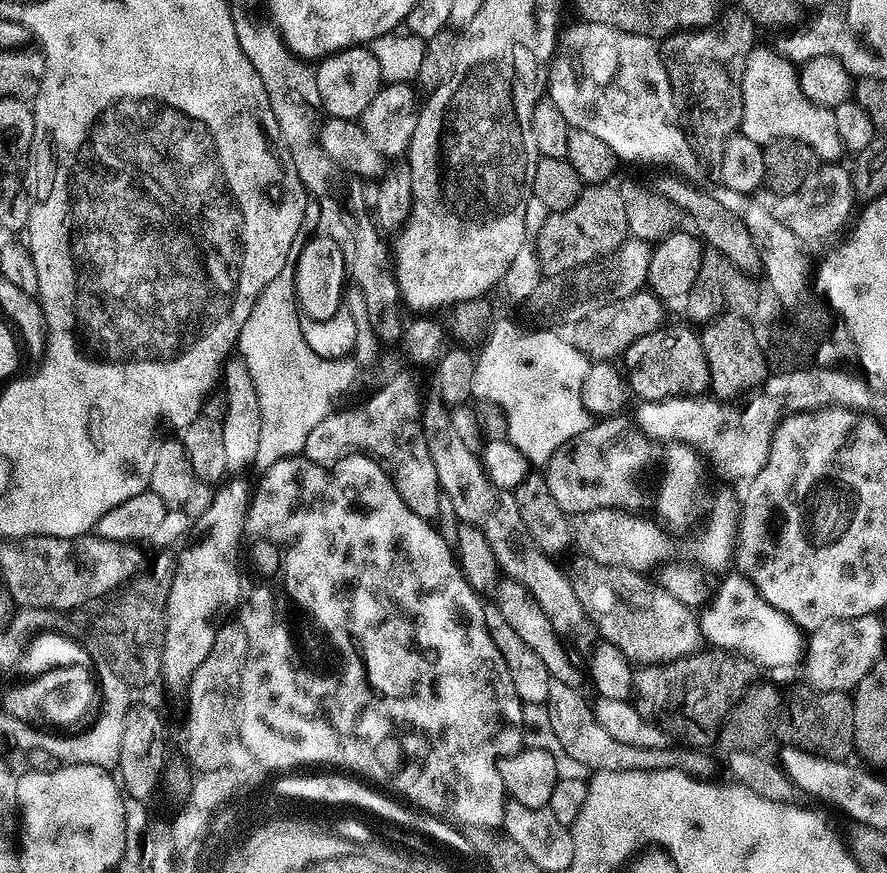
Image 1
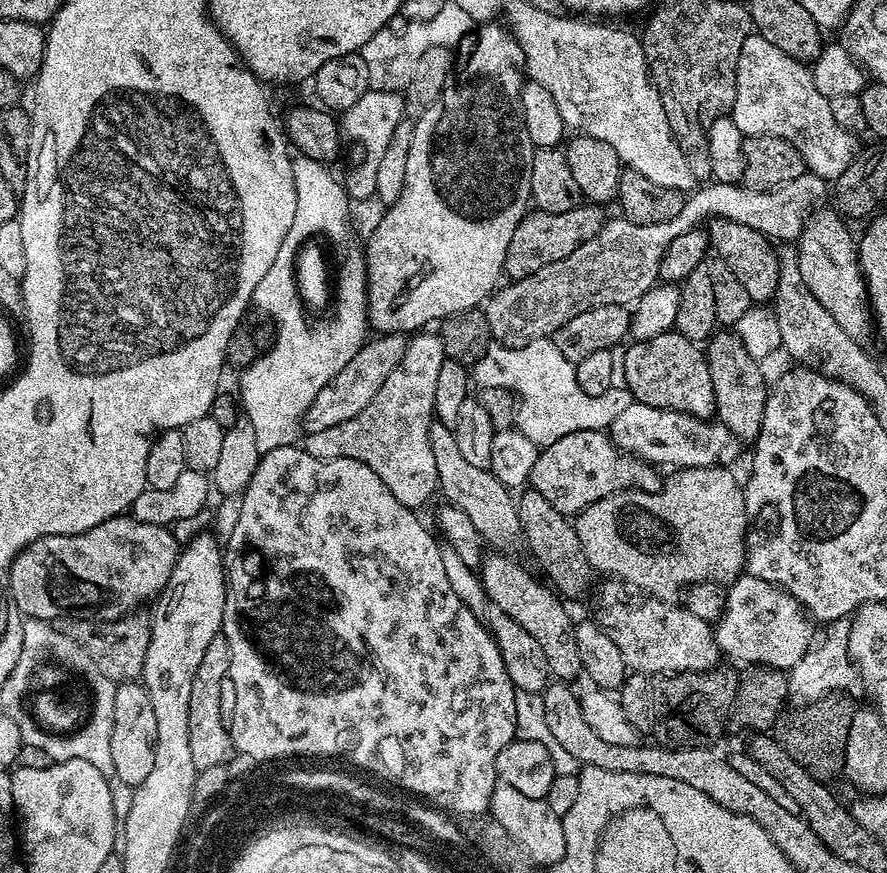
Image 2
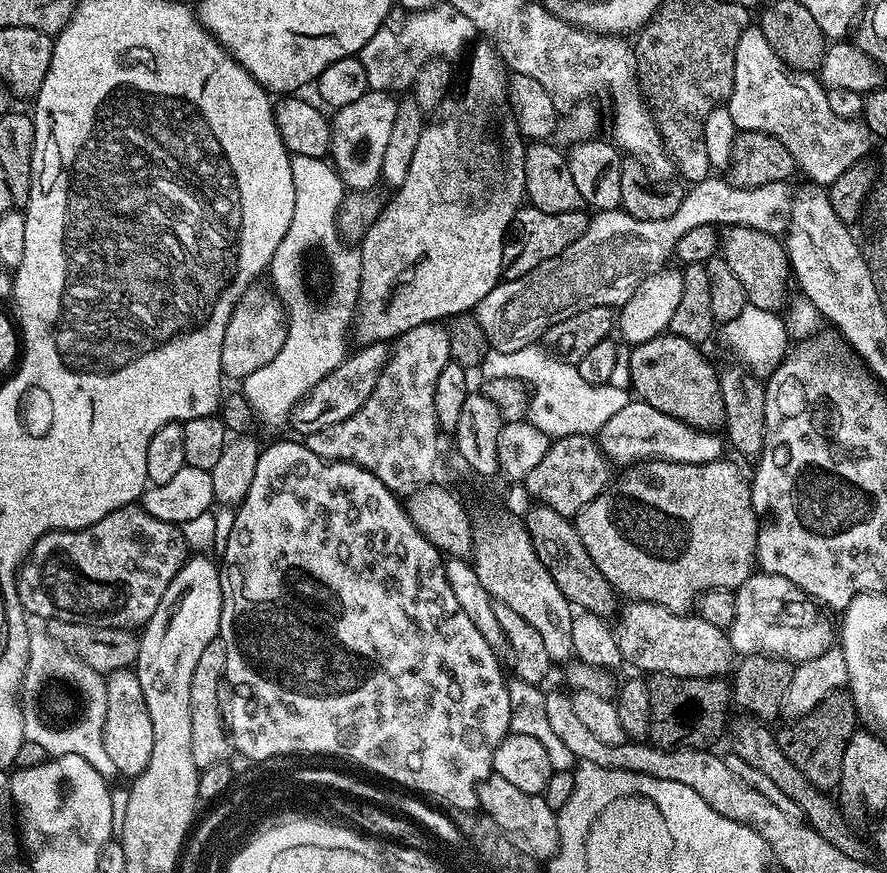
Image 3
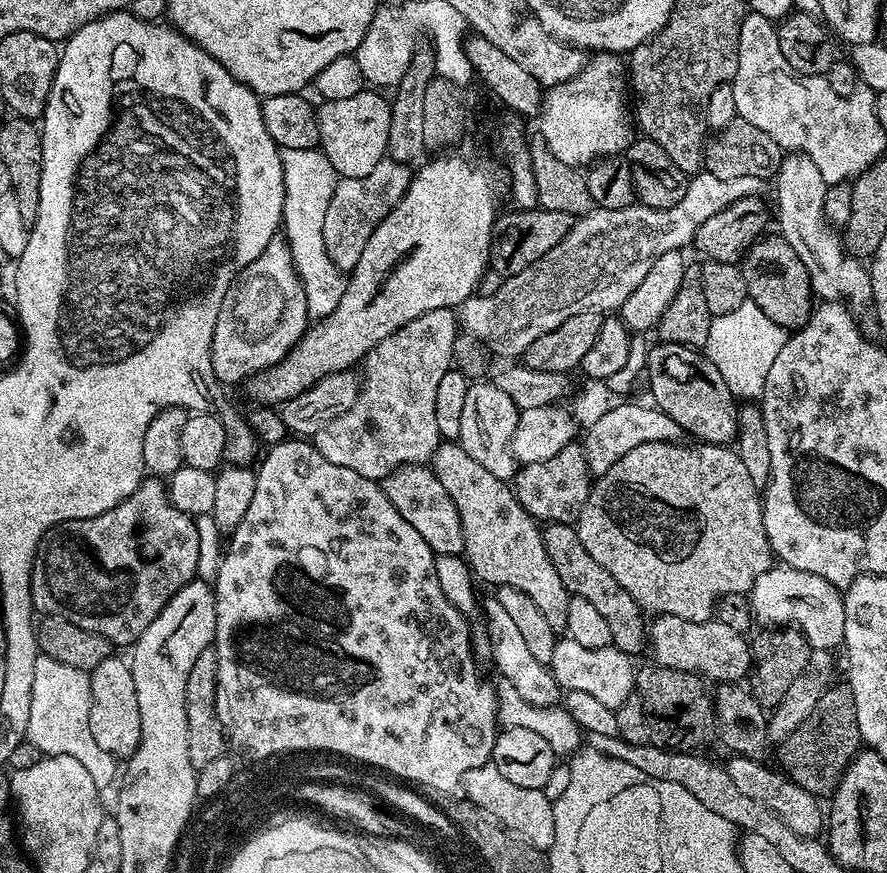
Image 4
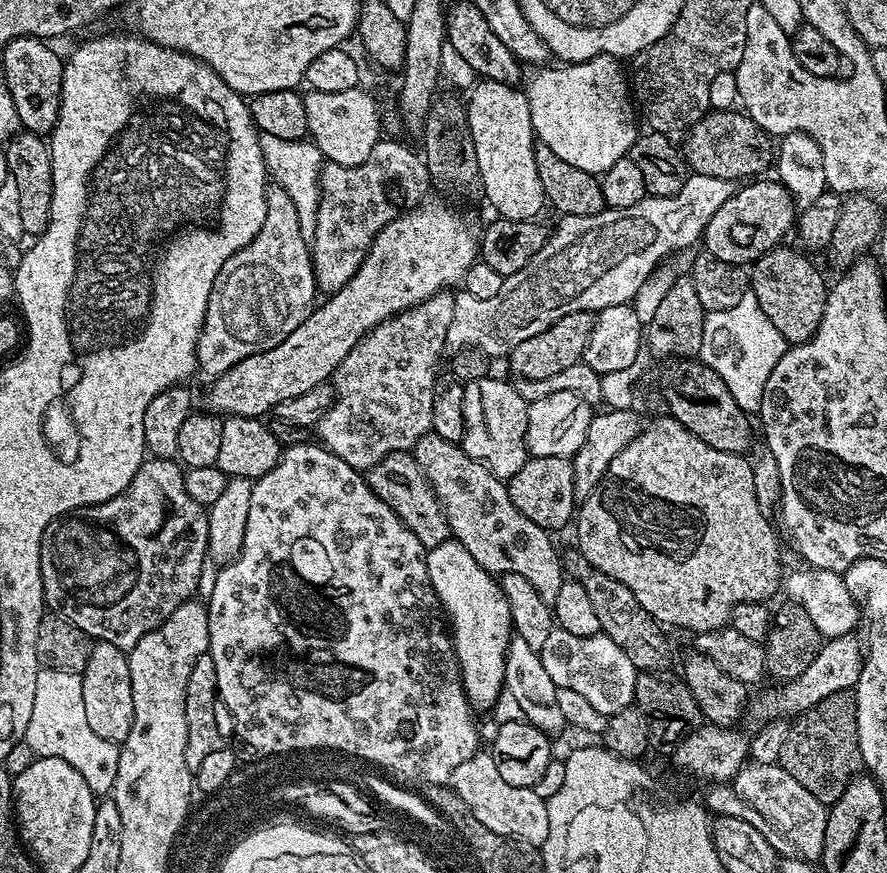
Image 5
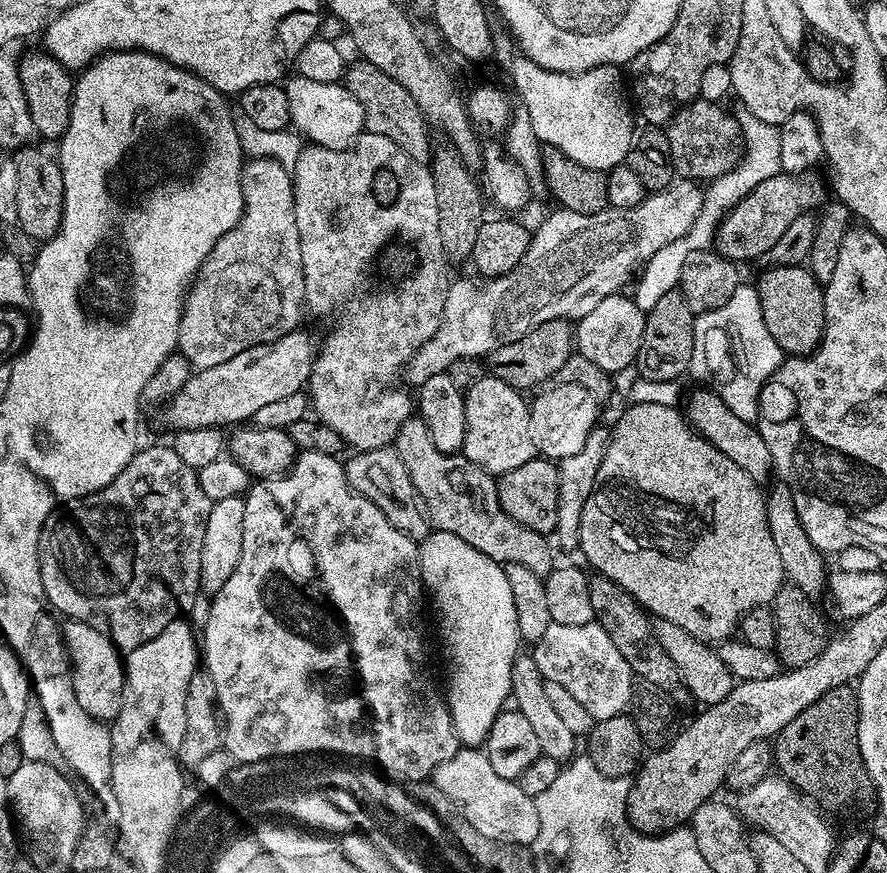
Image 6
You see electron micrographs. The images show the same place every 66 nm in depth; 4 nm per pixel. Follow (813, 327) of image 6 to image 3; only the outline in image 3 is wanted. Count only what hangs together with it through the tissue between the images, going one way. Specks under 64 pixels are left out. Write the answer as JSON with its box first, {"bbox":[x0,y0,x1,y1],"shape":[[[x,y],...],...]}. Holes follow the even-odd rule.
{"bbox":[720,225,792,313],"shape":[[[733,225],[725,232],[720,254],[730,270],[737,275],[738,282],[746,291],[749,305],[775,313],[783,311],[790,300],[788,288],[792,286],[791,264],[785,243],[766,231],[744,225]]]}

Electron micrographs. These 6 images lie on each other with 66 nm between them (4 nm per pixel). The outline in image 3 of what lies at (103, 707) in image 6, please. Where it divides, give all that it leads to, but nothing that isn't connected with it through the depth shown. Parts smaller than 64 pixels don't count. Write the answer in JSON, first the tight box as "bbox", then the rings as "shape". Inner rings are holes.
{"bbox":[102,668,154,778],"shape":[[[132,668],[107,673],[105,684],[102,746],[106,746],[106,755],[110,762],[114,762],[117,773],[121,777],[134,778],[146,768],[146,762],[150,762],[150,750],[154,748],[154,722],[150,722],[150,710],[146,710],[146,698]]]}

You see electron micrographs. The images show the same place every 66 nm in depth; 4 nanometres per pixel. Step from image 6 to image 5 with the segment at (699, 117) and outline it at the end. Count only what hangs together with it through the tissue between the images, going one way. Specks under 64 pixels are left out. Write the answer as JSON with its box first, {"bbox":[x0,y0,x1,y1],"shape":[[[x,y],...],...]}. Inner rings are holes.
{"bbox":[682,108,772,182],"shape":[[[733,108],[729,110],[710,110],[706,112],[701,121],[697,121],[685,133],[686,138],[682,143],[682,155],[685,165],[697,176],[722,178],[733,182],[746,180],[761,175],[761,172],[772,162],[772,149],[770,150],[767,135],[760,127],[742,110]]]}

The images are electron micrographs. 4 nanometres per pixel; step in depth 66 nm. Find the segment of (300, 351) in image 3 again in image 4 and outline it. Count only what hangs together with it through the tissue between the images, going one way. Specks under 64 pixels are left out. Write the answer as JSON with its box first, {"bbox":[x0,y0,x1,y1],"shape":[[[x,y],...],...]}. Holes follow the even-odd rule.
{"bbox":[280,147,348,322],"shape":[[[319,147],[310,149],[282,148],[280,149],[280,161],[282,162],[282,174],[284,175],[282,236],[288,242],[292,261],[296,267],[296,272],[300,276],[300,283],[304,285],[309,317],[313,321],[319,322],[331,314],[338,306],[338,302],[342,302],[342,294],[348,285],[345,273],[328,257],[326,242],[322,238],[322,225],[326,222],[326,206],[330,206],[330,198],[336,189],[338,177],[334,166],[330,166],[330,158],[326,158],[326,154]]]}

